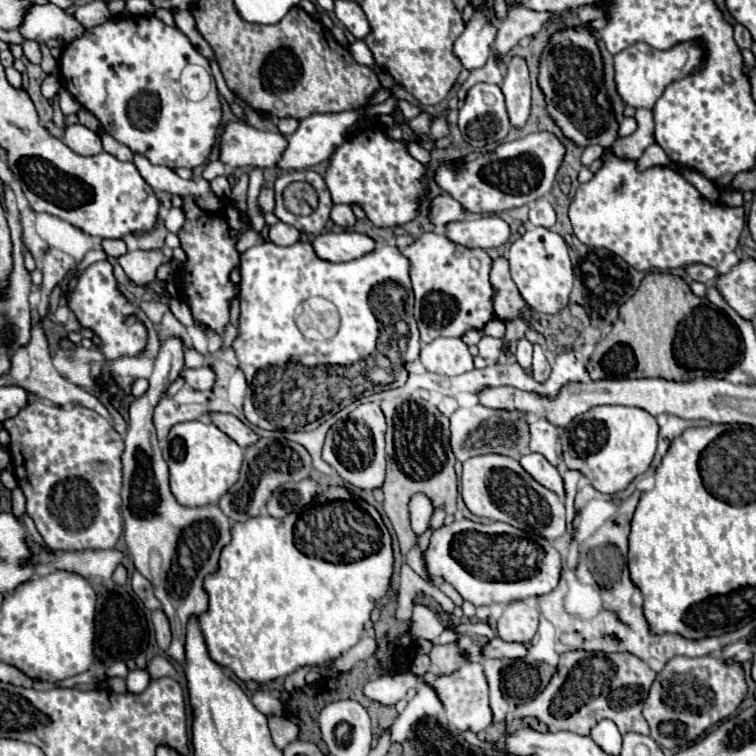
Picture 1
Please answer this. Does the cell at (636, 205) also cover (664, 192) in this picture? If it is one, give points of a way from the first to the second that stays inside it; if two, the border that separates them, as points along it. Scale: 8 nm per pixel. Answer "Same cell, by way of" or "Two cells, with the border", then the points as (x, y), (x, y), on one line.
Same cell, by way of (638, 195)

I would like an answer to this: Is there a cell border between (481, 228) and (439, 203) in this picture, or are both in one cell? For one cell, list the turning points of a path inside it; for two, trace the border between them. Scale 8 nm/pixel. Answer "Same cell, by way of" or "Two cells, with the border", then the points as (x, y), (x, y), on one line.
Two cells, with the border (443, 228), (447, 224), (450, 224), (452, 221), (462, 221), (462, 219), (470, 218), (472, 215)

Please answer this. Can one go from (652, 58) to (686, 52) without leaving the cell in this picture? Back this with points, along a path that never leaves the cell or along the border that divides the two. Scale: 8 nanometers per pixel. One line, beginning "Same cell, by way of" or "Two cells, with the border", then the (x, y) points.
Same cell, by way of (668, 59)

